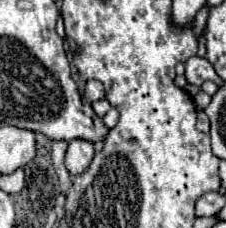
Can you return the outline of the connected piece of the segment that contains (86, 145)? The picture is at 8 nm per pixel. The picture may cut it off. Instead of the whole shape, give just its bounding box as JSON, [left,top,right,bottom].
[65,138,93,176]

